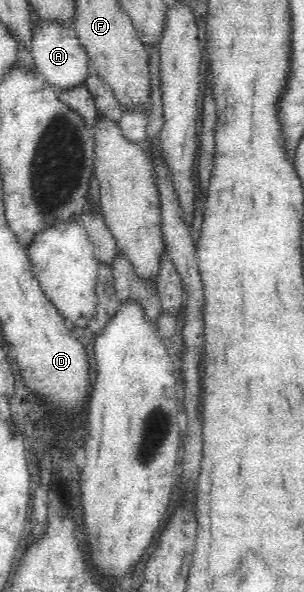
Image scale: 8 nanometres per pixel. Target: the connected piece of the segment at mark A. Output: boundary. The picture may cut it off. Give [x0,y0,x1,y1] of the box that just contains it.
[31,17,90,92]

